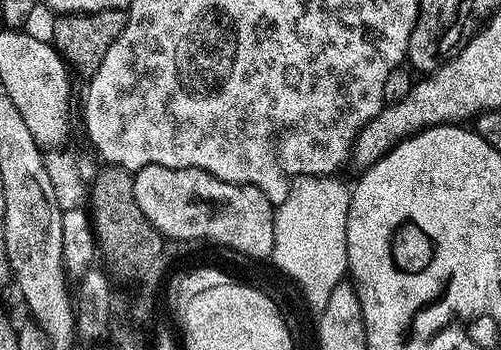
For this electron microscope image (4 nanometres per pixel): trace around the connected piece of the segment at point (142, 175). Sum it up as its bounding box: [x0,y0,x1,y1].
[132,166,276,254]

